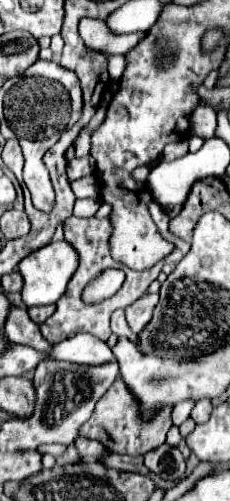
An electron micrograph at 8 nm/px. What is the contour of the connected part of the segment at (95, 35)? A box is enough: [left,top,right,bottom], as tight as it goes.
[79,18,141,54]

